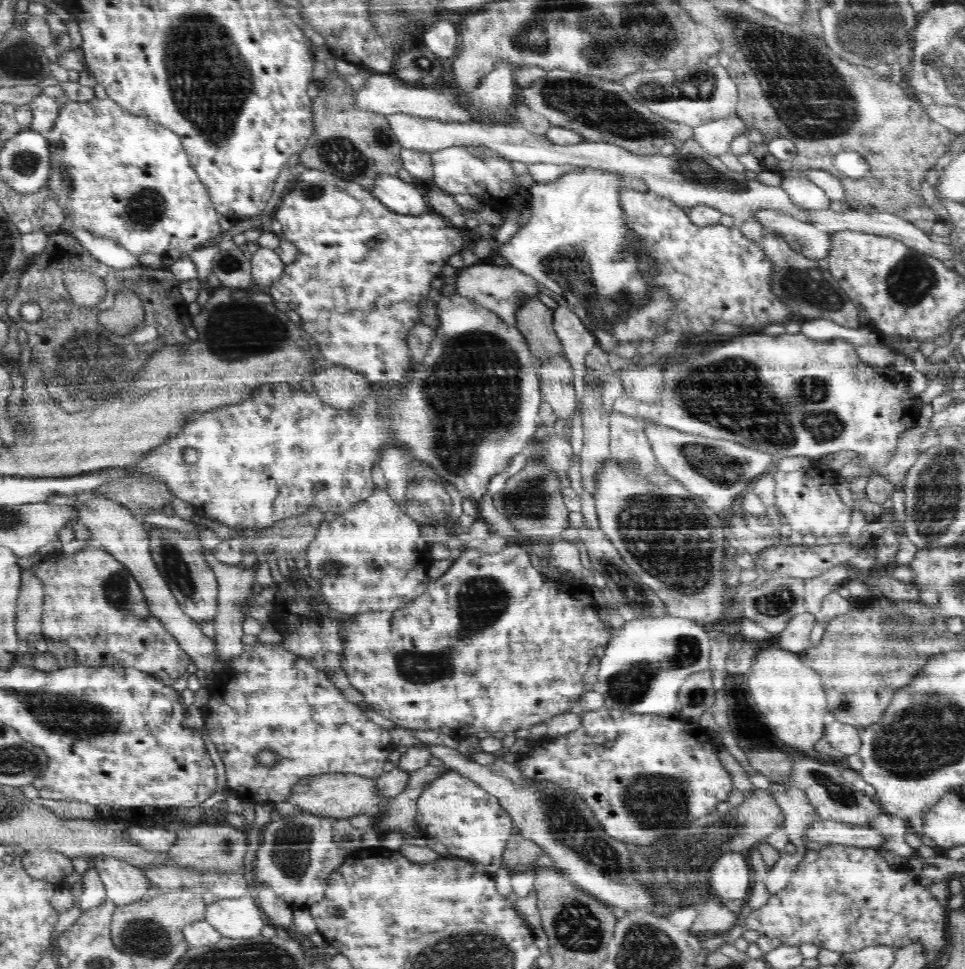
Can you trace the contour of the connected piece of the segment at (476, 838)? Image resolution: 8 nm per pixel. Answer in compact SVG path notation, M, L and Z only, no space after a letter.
M444 771L424 787L416 806L420 832L444 844L449 857L466 859L471 864L480 862L494 873L504 866L502 856L516 826L497 799L473 780L456 771Z

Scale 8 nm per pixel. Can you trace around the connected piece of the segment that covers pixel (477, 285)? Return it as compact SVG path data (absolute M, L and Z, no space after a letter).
M490 261L476 262L465 267L456 277L456 293L466 298L477 301L480 306L495 312L506 324L515 326L518 308L522 306L525 296L534 297L542 288L533 276L524 274L521 270L515 269L506 264L505 266Z

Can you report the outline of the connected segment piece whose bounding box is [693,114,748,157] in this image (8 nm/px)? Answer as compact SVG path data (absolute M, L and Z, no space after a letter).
M738 114L726 119L706 122L705 124L693 128L693 139L710 156L722 156L726 152L730 153L732 139L736 138L740 132L747 132L748 127L744 119L740 119Z

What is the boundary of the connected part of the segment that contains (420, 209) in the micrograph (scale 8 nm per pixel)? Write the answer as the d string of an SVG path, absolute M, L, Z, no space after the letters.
M380 174L372 195L396 214L420 216L430 209L420 184L402 181L398 175Z

